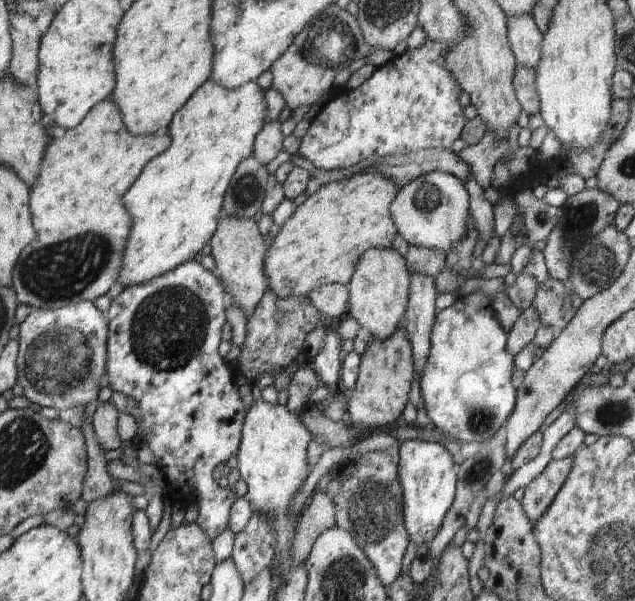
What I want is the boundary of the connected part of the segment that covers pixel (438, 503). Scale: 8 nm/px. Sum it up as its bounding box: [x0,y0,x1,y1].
[398,439,457,545]

